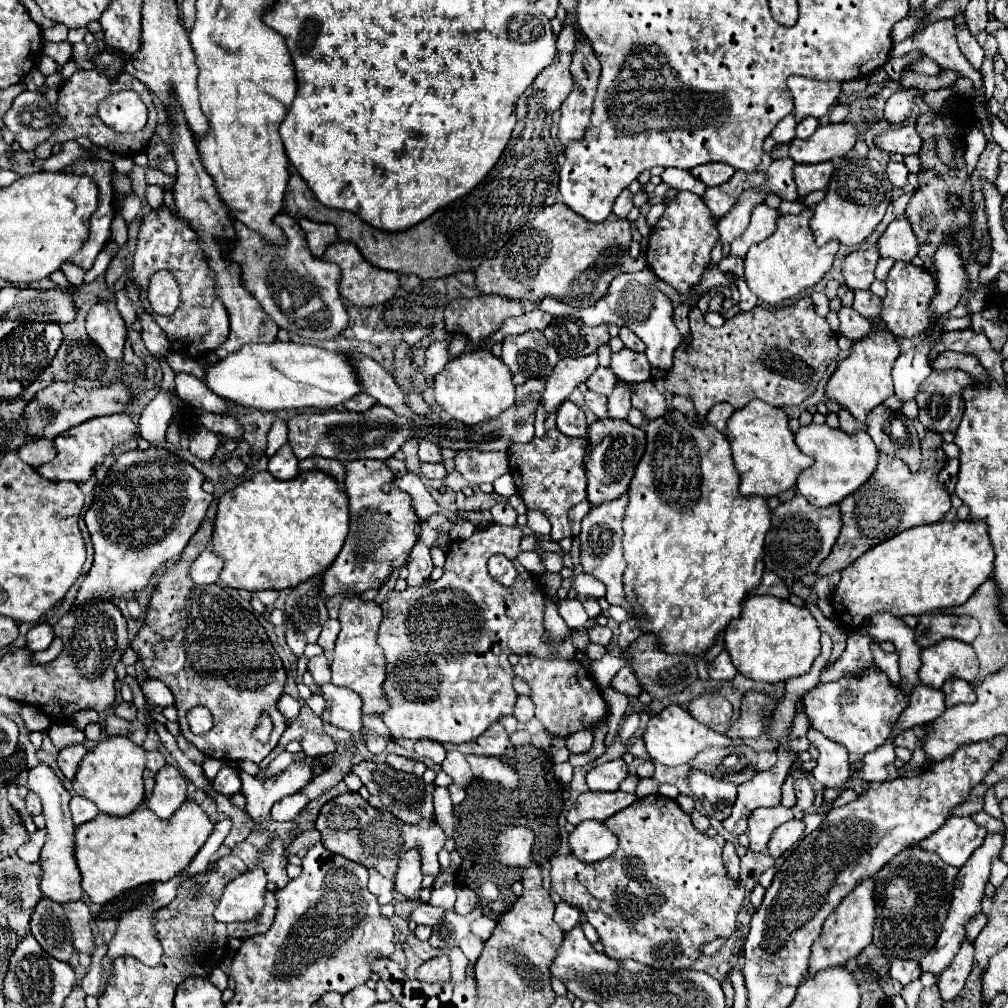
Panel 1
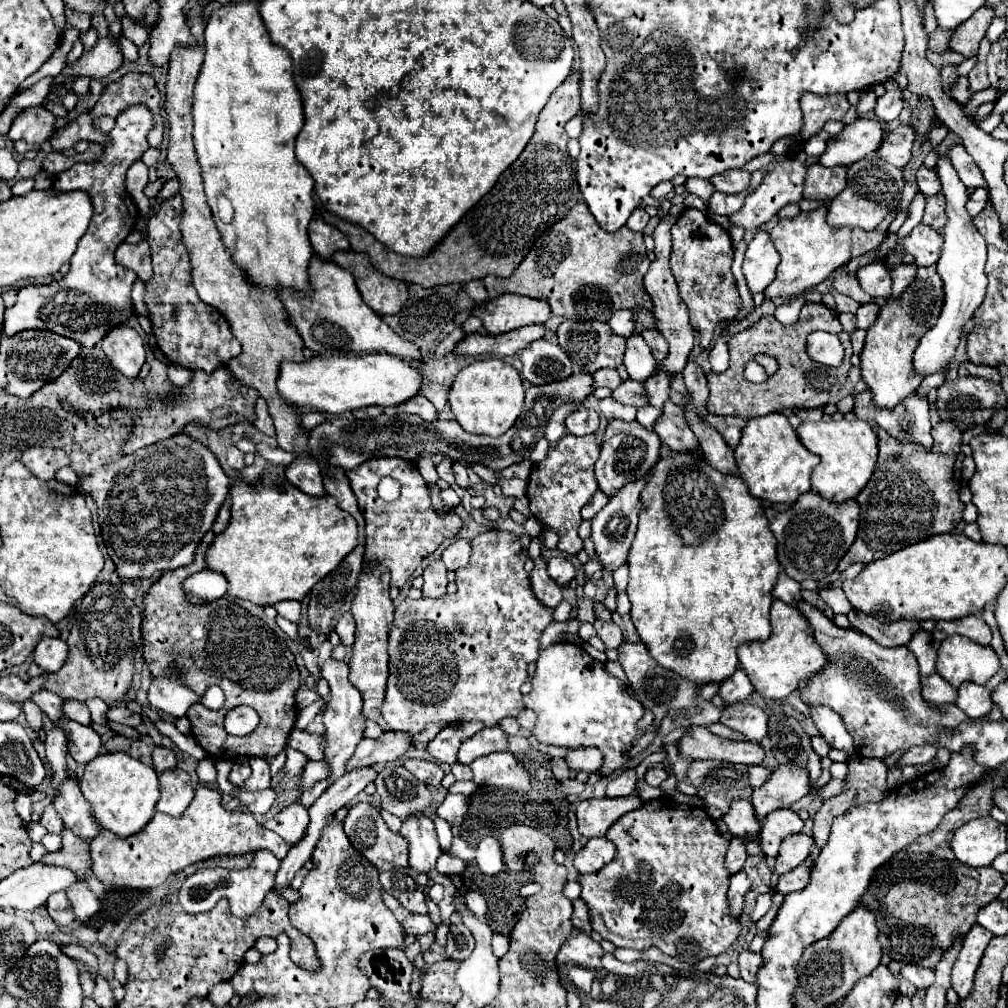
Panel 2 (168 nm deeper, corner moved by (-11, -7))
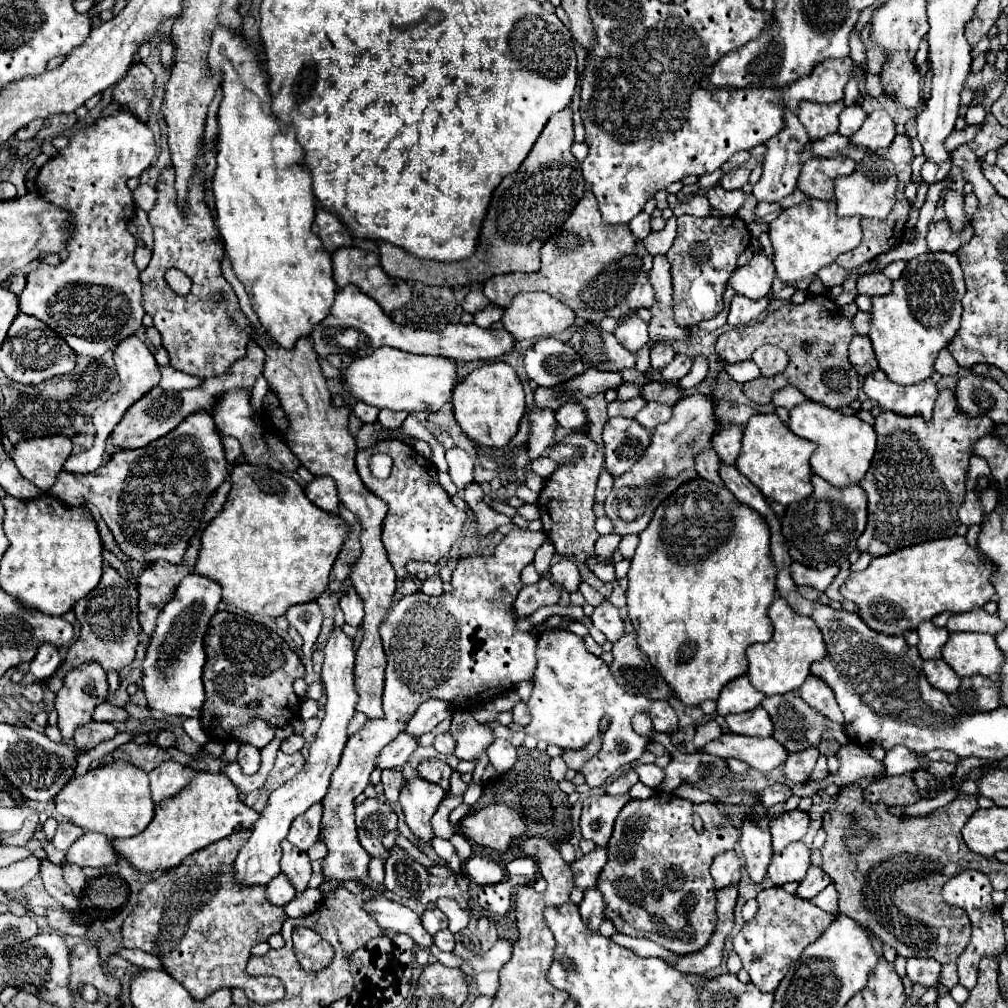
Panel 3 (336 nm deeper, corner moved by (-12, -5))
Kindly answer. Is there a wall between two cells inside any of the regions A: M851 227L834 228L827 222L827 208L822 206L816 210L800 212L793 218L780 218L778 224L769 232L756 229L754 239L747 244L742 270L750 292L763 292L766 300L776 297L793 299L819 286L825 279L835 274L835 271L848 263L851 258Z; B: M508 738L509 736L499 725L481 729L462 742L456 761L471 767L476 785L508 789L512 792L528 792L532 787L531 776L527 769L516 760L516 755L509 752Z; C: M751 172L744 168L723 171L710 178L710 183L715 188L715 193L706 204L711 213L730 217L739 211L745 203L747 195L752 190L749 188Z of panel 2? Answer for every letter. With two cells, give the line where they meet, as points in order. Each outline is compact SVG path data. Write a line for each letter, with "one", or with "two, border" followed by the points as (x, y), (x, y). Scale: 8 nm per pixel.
A: two, border (769, 231), (779, 255), (779, 262), (775, 268), (774, 278), (763, 289), (763, 292)
B: two, border (508, 751), (489, 752), (476, 758), (469, 766)
C: two, border (748, 188), (732, 193), (715, 192)

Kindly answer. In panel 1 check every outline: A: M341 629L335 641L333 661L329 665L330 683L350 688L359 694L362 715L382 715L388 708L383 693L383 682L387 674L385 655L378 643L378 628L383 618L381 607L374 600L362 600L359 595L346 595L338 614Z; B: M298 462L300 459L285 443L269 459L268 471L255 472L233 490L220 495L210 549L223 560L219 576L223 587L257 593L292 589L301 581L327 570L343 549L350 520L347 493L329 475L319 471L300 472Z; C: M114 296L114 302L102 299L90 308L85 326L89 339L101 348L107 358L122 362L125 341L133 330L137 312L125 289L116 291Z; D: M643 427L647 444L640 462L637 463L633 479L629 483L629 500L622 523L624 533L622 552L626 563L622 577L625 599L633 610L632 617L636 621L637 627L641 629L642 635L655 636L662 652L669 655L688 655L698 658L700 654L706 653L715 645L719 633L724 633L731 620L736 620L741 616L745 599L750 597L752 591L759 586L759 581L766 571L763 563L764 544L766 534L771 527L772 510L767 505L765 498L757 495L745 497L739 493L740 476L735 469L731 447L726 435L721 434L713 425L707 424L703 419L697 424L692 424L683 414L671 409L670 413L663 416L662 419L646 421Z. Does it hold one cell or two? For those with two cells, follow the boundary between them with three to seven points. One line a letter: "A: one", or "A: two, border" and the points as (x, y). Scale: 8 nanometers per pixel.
A: one
B: two, border (268, 470), (279, 479), (291, 479), (300, 473)
C: two, border (114, 300), (114, 305), (128, 333)
D: one

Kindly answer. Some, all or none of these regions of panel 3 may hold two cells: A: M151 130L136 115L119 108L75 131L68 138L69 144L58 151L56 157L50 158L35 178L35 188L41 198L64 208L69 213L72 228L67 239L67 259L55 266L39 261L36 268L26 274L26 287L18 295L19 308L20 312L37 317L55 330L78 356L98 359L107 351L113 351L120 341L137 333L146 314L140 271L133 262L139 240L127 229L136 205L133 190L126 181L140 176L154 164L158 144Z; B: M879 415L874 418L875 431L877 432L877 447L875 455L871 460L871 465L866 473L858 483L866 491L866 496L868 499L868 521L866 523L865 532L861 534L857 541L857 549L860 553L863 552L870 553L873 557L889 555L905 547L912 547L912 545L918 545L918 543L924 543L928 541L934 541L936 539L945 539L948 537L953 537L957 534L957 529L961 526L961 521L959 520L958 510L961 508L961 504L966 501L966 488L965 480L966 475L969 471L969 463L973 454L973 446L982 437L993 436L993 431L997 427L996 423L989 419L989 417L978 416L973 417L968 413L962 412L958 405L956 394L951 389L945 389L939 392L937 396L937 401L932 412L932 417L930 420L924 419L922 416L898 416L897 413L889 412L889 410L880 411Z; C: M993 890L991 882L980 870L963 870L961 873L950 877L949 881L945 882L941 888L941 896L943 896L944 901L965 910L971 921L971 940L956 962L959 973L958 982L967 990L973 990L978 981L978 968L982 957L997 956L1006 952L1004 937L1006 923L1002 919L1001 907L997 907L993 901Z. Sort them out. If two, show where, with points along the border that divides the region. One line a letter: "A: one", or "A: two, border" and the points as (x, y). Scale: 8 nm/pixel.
A: one
B: one
C: one

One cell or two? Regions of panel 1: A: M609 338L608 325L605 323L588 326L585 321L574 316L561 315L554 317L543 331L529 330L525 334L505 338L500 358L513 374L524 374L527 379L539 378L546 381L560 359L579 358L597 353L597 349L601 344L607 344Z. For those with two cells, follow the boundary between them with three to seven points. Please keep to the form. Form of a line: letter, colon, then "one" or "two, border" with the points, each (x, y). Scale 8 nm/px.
A: two, border (543, 331), (544, 337), (554, 347), (560, 358)

